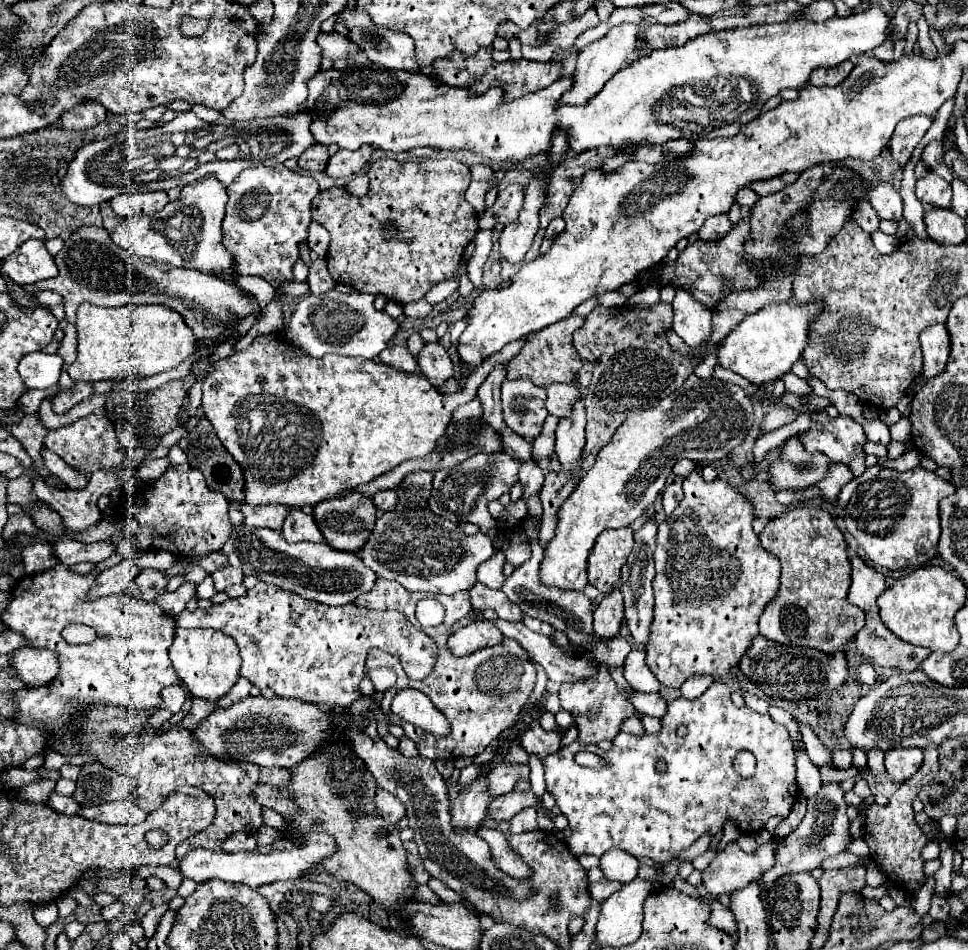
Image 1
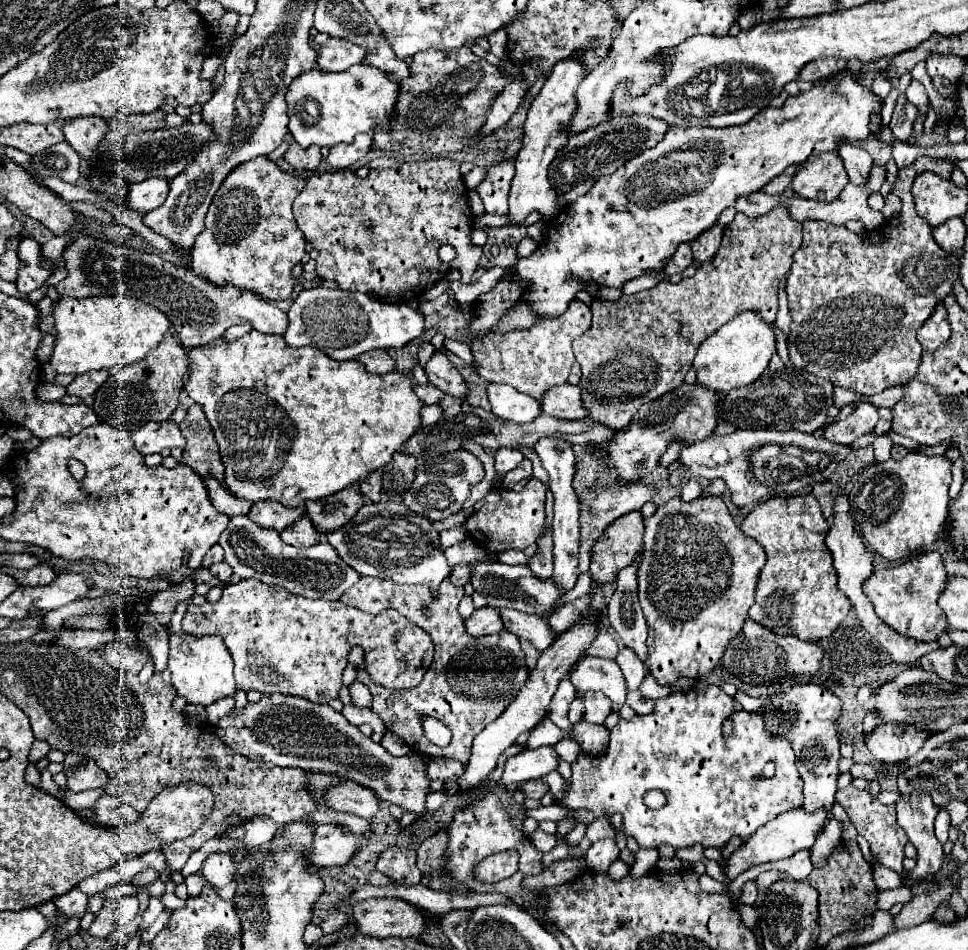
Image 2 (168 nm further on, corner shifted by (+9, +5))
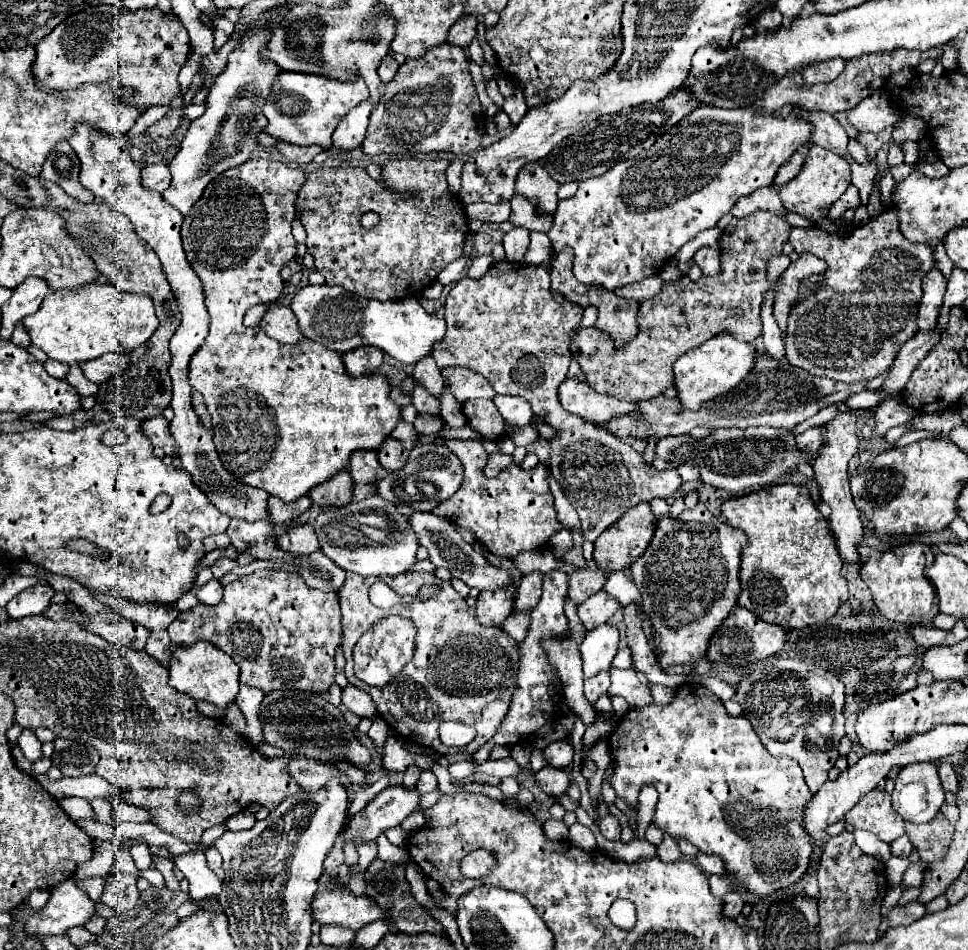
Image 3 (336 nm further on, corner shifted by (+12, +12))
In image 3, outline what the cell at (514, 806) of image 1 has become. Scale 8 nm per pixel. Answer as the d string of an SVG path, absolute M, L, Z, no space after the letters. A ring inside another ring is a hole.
M545 768L541 770L541 790L549 796L559 796L565 794L567 788L571 784L571 776L567 772L563 772L561 768ZM551 770L551 774L549 774Z

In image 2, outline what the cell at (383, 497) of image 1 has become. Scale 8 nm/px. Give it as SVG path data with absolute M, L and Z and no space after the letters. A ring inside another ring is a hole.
M370 473L370 477L366 477L366 481L360 481L360 491L364 493L364 497L370 503L376 503L380 499L380 491L382 491L382 479L378 473Z

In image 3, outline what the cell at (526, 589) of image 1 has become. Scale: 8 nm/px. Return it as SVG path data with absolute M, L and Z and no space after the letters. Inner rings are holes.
M413 512L409 516L409 524L411 524L411 530L417 534L419 546L427 548L429 560L437 568L447 568L453 578L461 578L469 588L477 588L481 592L483 590L499 590L511 582L509 572L501 570L501 568L493 568L479 552L475 552L475 548L471 544L467 544L461 538L457 526L453 522L449 522L447 518L439 518L429 512Z

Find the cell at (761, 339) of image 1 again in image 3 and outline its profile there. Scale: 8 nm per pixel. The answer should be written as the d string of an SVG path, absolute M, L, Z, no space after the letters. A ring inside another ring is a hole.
M711 338L711 342L705 342L703 346L689 350L683 358L679 358L673 366L675 382L673 386L677 388L677 398L685 410L699 410L703 402L713 400L729 390L733 390L753 368L755 358L755 346L753 344L743 344L735 342L735 338Z

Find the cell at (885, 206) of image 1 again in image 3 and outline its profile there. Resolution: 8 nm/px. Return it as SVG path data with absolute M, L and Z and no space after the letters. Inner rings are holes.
M803 110L799 114L799 118L813 126L813 132L811 132L811 142L813 144L823 146L823 148L827 148L827 150L831 150L839 156L847 154L847 140L849 138L847 138L843 126L831 114Z

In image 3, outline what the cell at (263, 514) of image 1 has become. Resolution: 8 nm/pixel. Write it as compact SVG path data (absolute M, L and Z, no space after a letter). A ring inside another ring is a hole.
M271 496L269 498L269 514L271 514L271 522L273 524L285 524L287 520L295 520L299 518L313 502L309 502L309 496L297 498L291 504L285 504L281 498Z

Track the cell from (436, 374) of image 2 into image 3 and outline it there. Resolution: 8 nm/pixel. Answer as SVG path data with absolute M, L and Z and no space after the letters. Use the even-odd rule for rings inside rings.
M447 370L447 374L443 374L443 378L449 380L451 392L455 394L455 398L459 402L465 402L471 398L493 400L493 396L495 396L493 386L481 374L475 374L473 370Z

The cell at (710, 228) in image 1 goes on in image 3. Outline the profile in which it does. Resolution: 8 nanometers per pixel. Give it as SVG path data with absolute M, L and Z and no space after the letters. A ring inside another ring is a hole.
M701 248L695 256L693 256L695 264L703 270L705 276L715 276L719 274L721 266L719 266L719 250L715 248Z

